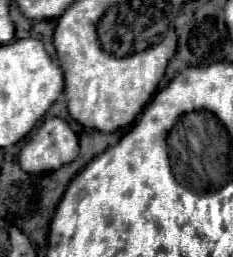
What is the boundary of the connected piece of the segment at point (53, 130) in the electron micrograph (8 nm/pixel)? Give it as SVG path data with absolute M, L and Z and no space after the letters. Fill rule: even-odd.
M59 117L45 119L41 127L33 133L33 137L21 147L19 165L25 173L55 171L77 157L79 139L75 141L75 155L73 141L75 133L67 121Z

